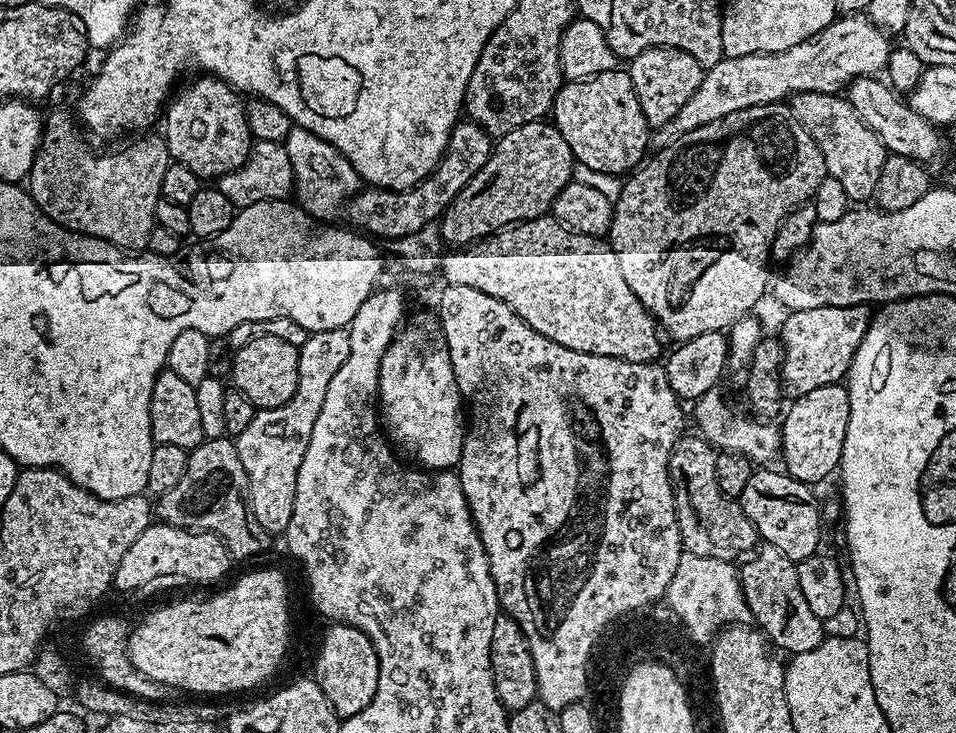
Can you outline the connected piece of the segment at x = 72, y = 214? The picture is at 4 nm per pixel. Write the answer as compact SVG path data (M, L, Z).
M56 112L47 117L42 132L40 151L32 164L30 195L42 209L45 217L56 221L68 230L75 230L86 236L96 236L107 240L121 250L140 250L147 245L148 232L154 226L156 201L161 199L160 187L166 174L170 157L168 146L159 135L149 140L140 140L121 152L112 152L109 156L91 156L80 141L80 132L76 129L75 119L67 120L62 113Z

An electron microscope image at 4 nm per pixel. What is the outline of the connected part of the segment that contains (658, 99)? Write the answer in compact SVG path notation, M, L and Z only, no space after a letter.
M648 48L631 57L630 64L636 97L644 111L644 119L652 126L656 124L667 126L700 85L702 75L700 64L690 54L680 52L676 48Z

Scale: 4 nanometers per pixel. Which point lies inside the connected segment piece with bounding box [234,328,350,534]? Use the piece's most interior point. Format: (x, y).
(271, 449)

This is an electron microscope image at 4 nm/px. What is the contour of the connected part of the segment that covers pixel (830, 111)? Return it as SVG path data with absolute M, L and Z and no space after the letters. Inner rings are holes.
M798 92L791 97L790 111L814 138L827 175L835 178L842 190L846 190L849 201L864 202L867 196L869 199L880 181L886 149L873 128L854 111L847 99L826 92Z

